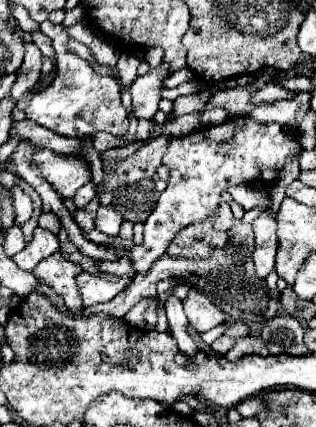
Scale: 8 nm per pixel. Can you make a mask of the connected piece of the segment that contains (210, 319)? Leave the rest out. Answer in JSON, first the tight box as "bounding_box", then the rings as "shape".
{"bounding_box":[184,290,226,332],"shape":[[[190,290],[188,298],[184,300],[184,312],[188,316],[188,322],[198,330],[198,332],[208,332],[210,328],[222,324],[226,320],[224,312],[202,292]]]}

